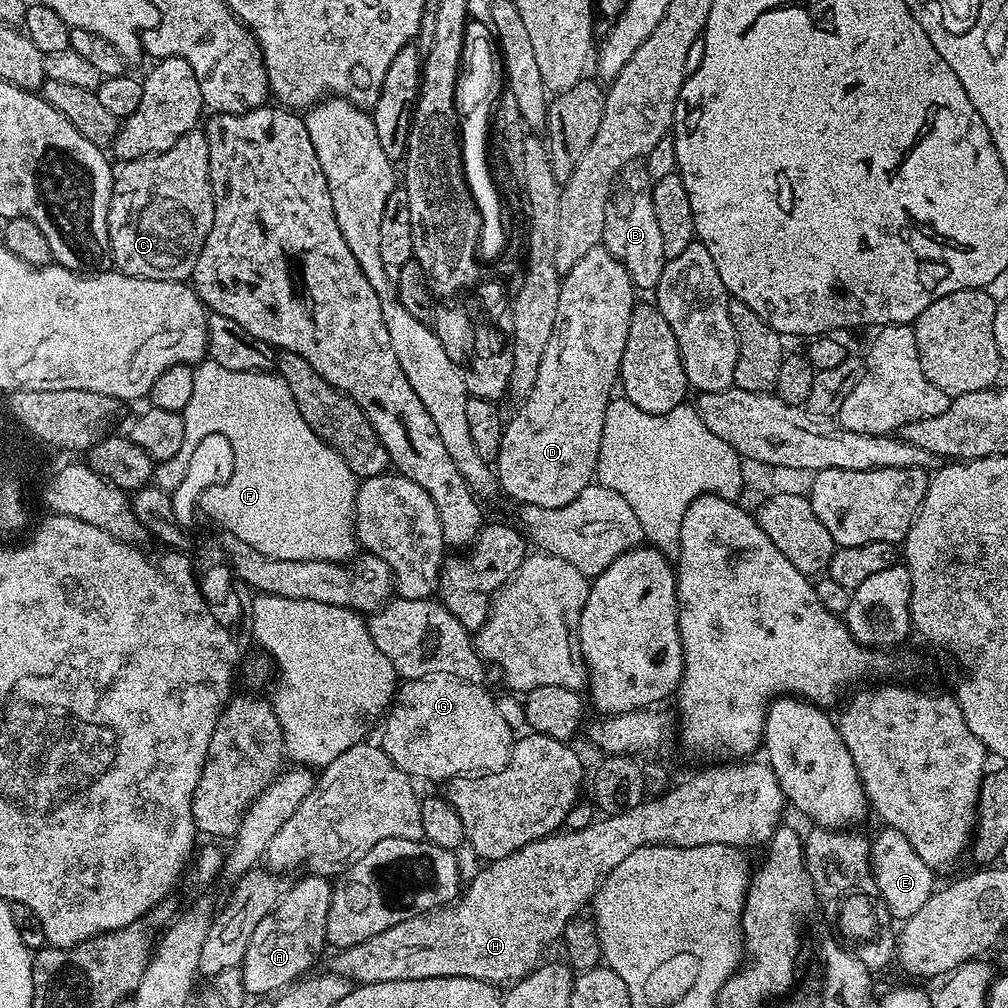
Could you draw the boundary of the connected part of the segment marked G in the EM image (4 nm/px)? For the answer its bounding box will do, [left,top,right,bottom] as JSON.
[383,674,514,782]

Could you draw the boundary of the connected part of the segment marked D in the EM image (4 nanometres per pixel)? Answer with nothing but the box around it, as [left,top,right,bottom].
[494,246,638,508]

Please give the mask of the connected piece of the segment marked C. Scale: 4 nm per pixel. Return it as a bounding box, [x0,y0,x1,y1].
[107,131,213,281]

